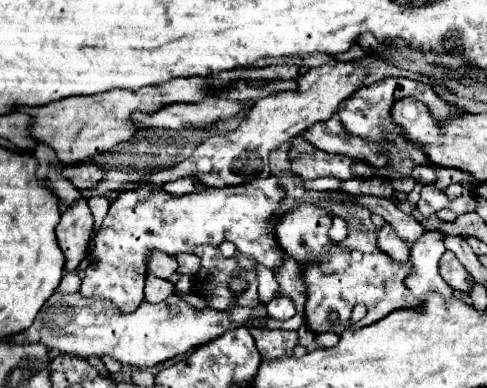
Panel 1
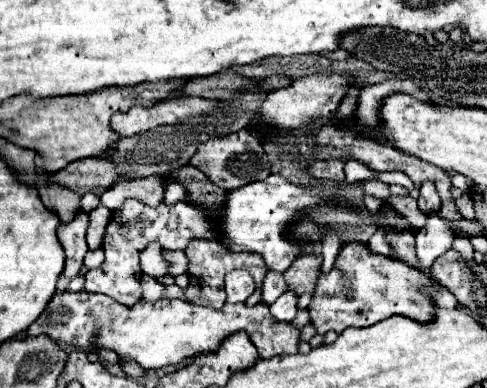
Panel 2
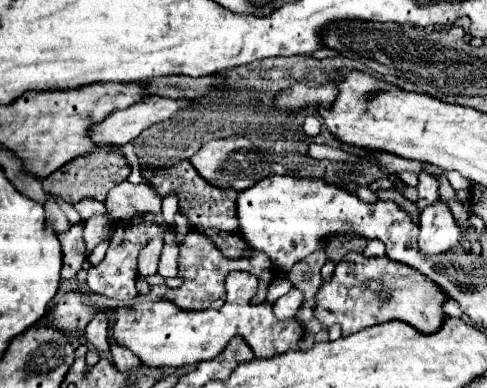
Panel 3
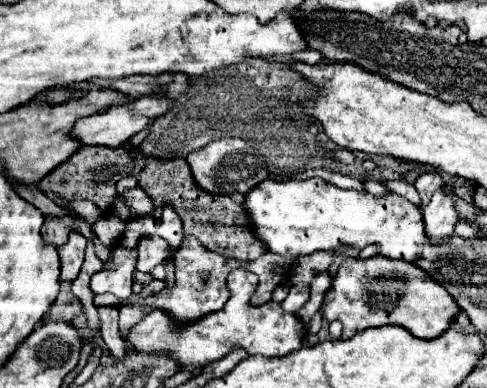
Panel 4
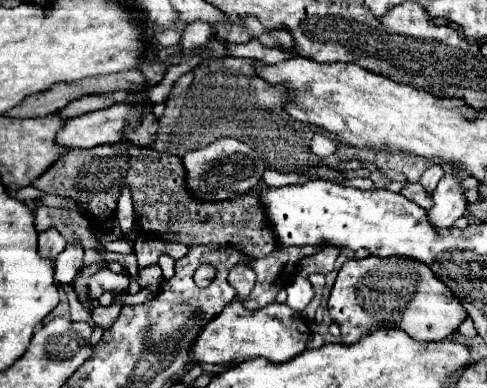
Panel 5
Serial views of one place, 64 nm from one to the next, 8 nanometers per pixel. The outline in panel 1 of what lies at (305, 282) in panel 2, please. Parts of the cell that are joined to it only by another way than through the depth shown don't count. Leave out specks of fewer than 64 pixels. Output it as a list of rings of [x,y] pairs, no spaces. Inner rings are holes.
[[[286,258],[280,268],[272,270],[276,276],[276,282],[280,282],[280,296],[290,296],[296,310],[302,314],[304,312],[304,284],[300,284],[300,266],[296,266],[294,260]]]

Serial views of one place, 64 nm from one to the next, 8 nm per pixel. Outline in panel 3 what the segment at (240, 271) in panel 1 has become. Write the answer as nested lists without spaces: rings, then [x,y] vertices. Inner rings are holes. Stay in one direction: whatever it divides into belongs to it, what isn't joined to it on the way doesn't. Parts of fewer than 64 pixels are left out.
[[[192,232],[192,236],[188,236],[188,240],[184,240],[184,244],[180,246],[180,276],[184,278],[184,284],[180,288],[168,290],[166,292],[166,300],[176,302],[176,306],[184,308],[184,310],[206,310],[206,308],[220,308],[224,304],[224,278],[228,272],[232,270],[246,270],[250,274],[254,274],[258,278],[258,292],[254,296],[254,304],[264,302],[266,298],[266,288],[268,284],[276,278],[276,268],[272,268],[272,262],[268,260],[268,256],[264,256],[262,252],[256,252],[252,258],[226,258],[210,238],[206,238],[206,234],[202,232]]]

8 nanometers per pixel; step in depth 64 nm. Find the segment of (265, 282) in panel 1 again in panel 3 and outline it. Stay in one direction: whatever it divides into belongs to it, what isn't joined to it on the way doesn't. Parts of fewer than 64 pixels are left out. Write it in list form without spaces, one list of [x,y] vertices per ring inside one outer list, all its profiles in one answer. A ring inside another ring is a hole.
[[[276,276],[272,282],[270,282],[270,286],[268,286],[268,294],[266,294],[266,300],[268,302],[276,302],[280,296],[284,296],[288,290],[292,288],[292,284],[282,276]]]

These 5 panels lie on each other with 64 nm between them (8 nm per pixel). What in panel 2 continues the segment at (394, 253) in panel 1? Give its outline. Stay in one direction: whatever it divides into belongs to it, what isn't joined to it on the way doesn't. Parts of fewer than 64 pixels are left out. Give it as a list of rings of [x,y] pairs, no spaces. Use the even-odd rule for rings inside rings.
[[[378,228],[376,234],[370,238],[368,246],[370,246],[370,250],[372,250],[374,254],[394,256],[394,248],[388,244],[388,230],[386,230],[386,228]]]

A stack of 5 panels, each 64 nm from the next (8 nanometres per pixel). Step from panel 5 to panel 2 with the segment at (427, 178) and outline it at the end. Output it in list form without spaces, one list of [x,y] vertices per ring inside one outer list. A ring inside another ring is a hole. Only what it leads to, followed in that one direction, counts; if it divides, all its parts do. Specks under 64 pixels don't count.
[[[424,182],[420,186],[420,196],[418,196],[418,208],[428,214],[428,212],[434,212],[434,210],[440,210],[442,206],[442,198],[438,196],[436,188],[432,182]]]

